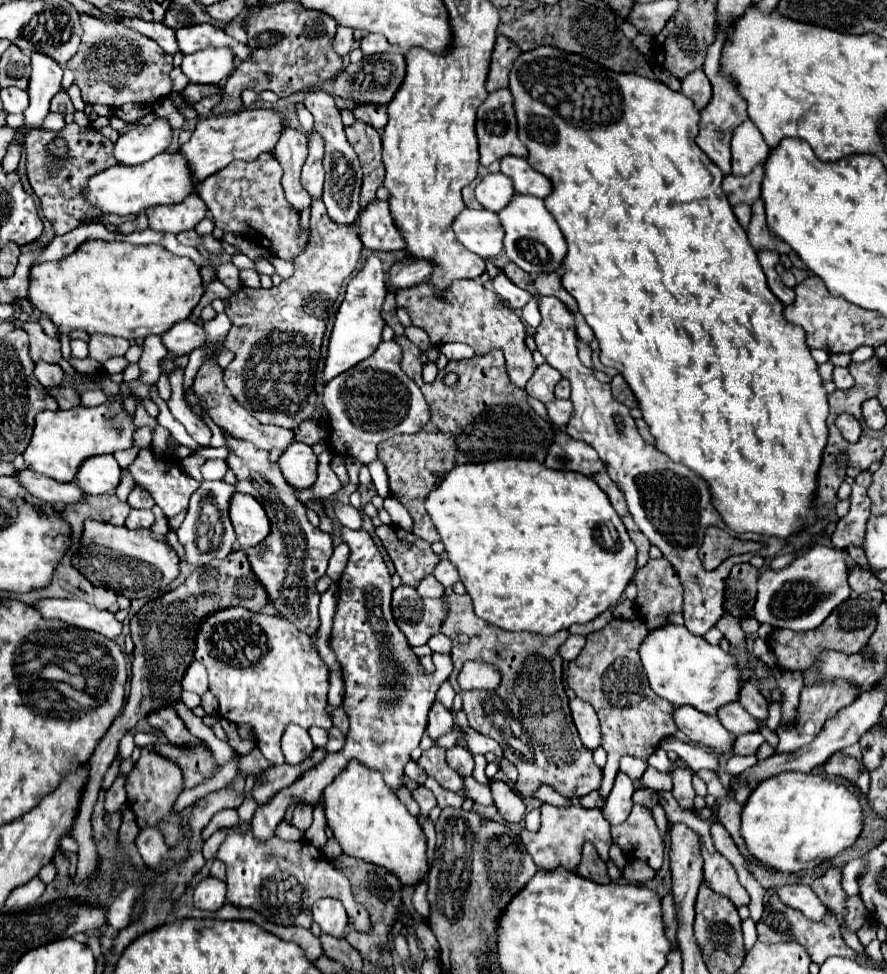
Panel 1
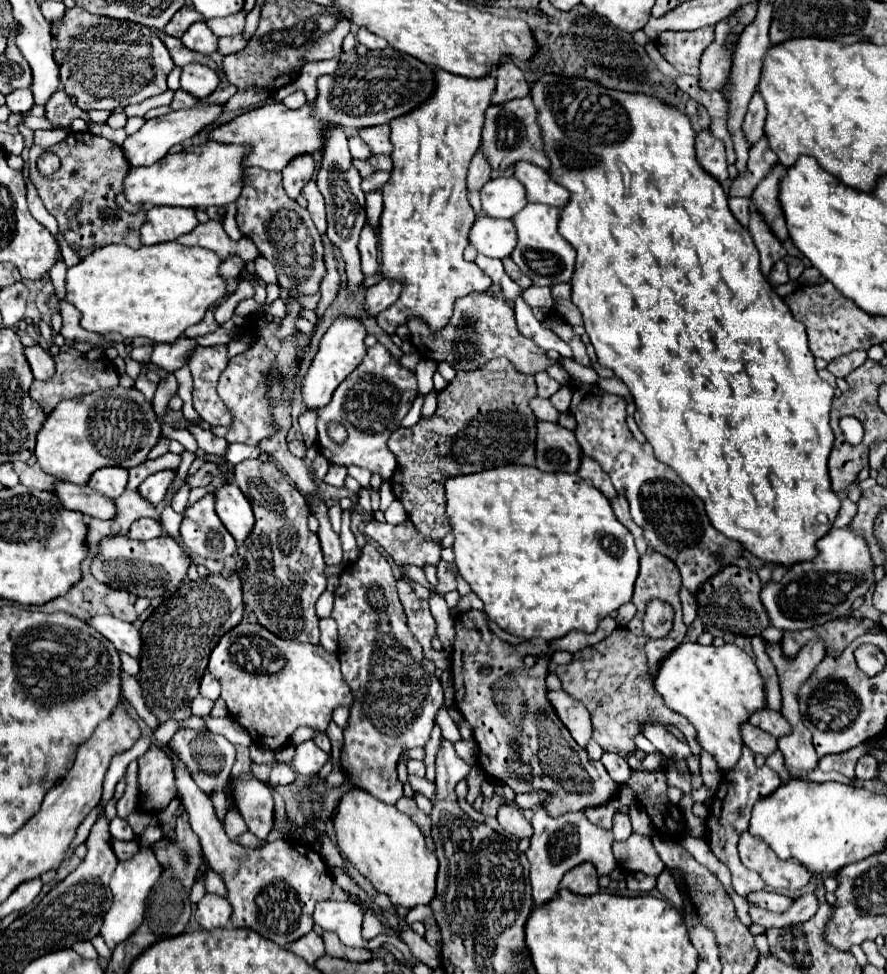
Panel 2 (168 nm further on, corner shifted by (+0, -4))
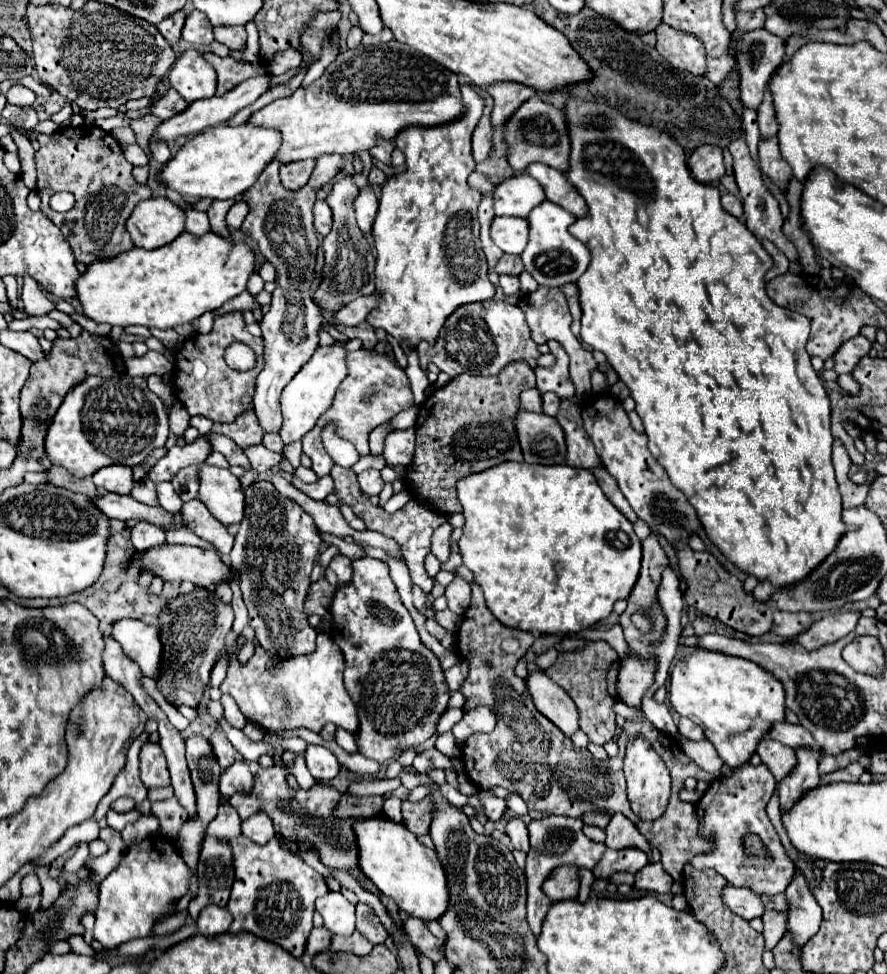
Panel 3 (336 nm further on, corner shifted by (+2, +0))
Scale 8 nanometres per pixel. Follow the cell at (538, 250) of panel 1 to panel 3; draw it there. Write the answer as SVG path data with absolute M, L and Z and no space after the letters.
M551 201L539 203L527 217L529 221L529 243L521 253L521 261L525 271L545 287L561 287L565 283L575 283L589 265L589 251L587 247L575 239L567 229L575 221L569 211L563 211L559 205Z

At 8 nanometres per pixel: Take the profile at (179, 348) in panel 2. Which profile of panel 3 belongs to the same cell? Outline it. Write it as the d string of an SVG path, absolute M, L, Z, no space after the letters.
M147 351L143 357L133 357L125 361L127 373L131 377L149 377L149 375L167 375L171 365L161 351Z

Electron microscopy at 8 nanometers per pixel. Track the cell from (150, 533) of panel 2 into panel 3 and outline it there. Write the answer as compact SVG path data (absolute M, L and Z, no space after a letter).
M139 521L133 529L131 529L131 543L137 551L147 551L155 545L163 545L165 543L165 533L161 527L147 523L147 521Z

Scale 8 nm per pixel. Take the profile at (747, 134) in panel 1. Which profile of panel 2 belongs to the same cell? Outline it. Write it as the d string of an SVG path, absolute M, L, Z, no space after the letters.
M759 91L753 93L753 99L749 101L749 111L745 115L745 123L743 123L743 131L747 135L749 145L757 143L763 135L763 127L765 127L765 101L761 99Z

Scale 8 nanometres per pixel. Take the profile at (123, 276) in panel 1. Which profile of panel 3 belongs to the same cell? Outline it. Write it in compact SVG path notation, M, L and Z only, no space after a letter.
M185 231L175 241L159 249L147 251L133 247L117 257L93 261L91 265L87 265L87 271L77 279L75 289L77 289L77 299L83 307L83 315L93 319L95 323L109 323L119 327L143 325L149 329L153 327L173 329L175 325L195 321L207 311L219 309L225 301L243 293L253 269L255 269L255 259L249 245L223 239L211 231L201 237L195 237Z

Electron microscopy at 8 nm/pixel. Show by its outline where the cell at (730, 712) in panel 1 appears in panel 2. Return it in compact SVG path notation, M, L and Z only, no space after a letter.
M751 723L741 725L741 735L743 735L743 743L751 751L755 751L755 753L759 753L763 757L769 757L773 751L777 751L777 739L773 739L773 735L753 727Z

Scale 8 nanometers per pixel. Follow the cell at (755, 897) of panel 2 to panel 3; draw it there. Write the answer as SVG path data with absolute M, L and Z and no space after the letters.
M729 885L727 889L723 889L723 901L729 905L731 911L735 911L737 915L741 915L747 921L753 917L761 917L765 911L761 895L757 895L749 887L731 887Z

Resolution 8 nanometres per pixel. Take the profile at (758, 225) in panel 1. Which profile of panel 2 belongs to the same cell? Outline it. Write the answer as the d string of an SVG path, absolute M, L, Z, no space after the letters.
M777 163L763 179L761 183L755 187L753 191L753 201L757 205L757 209L761 211L761 215L765 217L765 221L769 223L771 231L785 241L787 239L787 227L785 227L785 215L781 211L781 203L777 199L779 193L779 181L785 177L785 167L781 163Z

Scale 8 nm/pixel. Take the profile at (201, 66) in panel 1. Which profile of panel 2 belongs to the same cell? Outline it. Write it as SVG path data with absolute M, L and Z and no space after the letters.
M191 63L185 65L181 71L181 89L197 99L205 99L207 95L211 95L217 89L217 85L219 85L219 75L207 65Z

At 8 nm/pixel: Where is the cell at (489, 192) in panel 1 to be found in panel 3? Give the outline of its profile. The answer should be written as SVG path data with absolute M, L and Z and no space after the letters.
M517 173L515 177L505 179L493 191L495 215L527 217L541 201L545 201L543 187L539 187L539 183L527 173Z

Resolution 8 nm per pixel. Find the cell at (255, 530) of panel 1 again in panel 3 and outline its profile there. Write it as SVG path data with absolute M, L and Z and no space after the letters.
M203 465L199 499L207 503L207 509L223 525L233 527L241 523L245 513L245 497L239 479L233 473L229 473L229 469Z

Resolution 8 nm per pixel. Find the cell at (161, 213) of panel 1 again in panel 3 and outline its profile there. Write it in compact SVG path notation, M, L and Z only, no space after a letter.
M167 197L141 201L127 219L127 231L133 245L157 249L171 243L185 229L185 211L173 205Z

